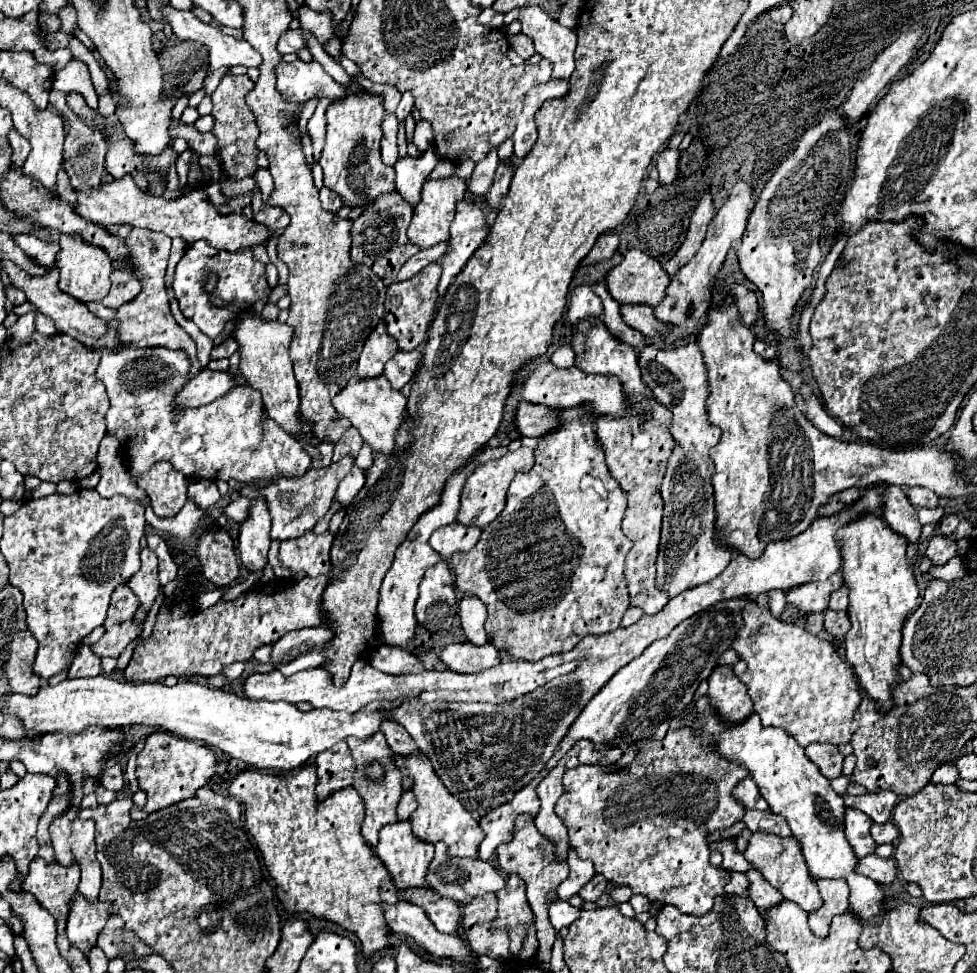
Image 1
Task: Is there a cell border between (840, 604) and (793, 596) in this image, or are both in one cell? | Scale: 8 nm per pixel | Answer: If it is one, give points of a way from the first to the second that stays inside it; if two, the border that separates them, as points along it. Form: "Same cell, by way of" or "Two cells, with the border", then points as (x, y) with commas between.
Two cells, with the border (828, 609), (831, 592), (838, 590), (842, 586), (842, 583), (844, 583)

